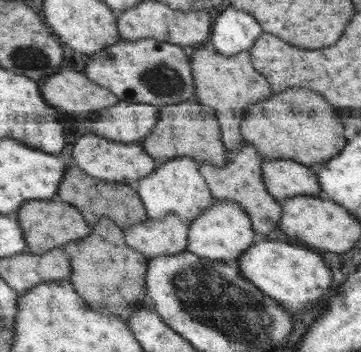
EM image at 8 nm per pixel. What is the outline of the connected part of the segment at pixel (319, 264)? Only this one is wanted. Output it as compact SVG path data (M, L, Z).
M261 241L253 243L238 258L239 270L243 276L260 288L272 299L281 300L287 306L283 306L289 312L305 312L313 310L315 302L321 300L329 288L331 288L332 272L318 253L312 248L305 249L298 245L282 241Z

